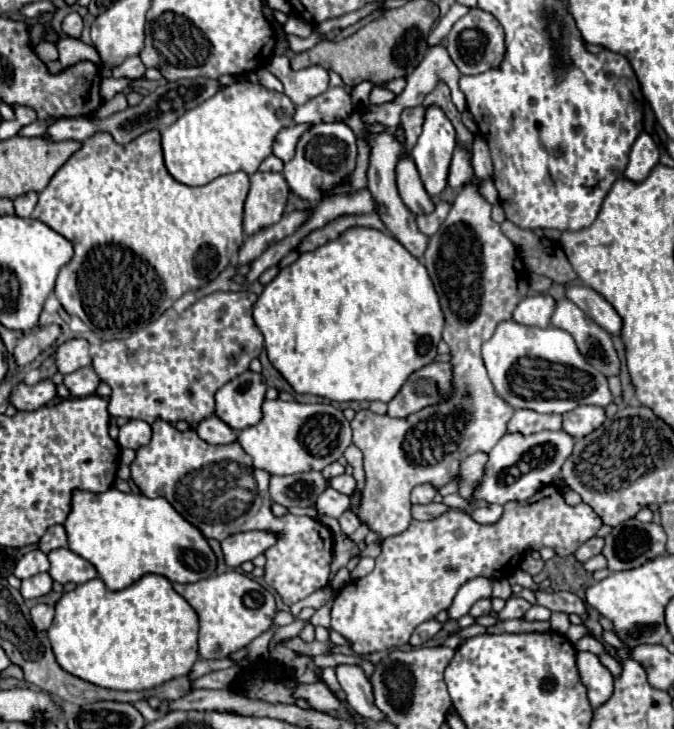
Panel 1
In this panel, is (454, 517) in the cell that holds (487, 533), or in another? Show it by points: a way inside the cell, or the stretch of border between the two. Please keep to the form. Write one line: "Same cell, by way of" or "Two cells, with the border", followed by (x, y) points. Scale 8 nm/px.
Same cell, by way of (478, 537), (474, 529)

